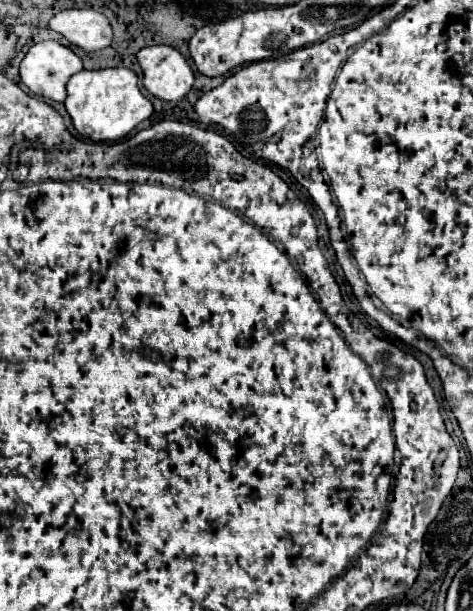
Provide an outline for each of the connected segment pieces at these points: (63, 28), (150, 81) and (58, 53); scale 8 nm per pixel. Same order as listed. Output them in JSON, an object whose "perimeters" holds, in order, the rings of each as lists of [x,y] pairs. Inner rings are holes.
{"perimeters":[[[[66,9],[50,19],[50,29],[84,51],[100,51],[112,43],[112,27],[104,13],[94,9]]],[[[154,45],[154,47],[144,47],[138,51],[138,63],[142,67],[144,79],[142,85],[148,89],[150,95],[164,99],[164,101],[180,101],[188,95],[188,91],[194,85],[194,73],[188,65],[188,61],[182,57],[180,51],[168,45]]],[[[42,41],[42,43],[36,43],[28,49],[26,57],[22,59],[20,63],[20,81],[34,93],[34,95],[40,95],[40,97],[46,97],[46,99],[52,99],[52,101],[60,101],[64,103],[66,99],[66,83],[68,79],[82,71],[82,59],[68,47],[64,47],[62,43],[58,41]]]]}

